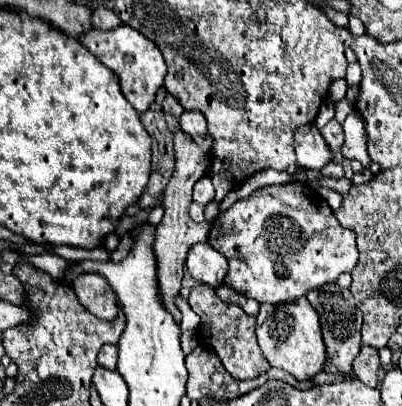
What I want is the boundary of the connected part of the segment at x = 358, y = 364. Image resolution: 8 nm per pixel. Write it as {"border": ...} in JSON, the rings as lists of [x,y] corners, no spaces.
{"border":[[[363,345],[359,351],[359,357],[355,357],[355,365],[353,365],[353,377],[359,379],[361,383],[365,383],[367,387],[377,387],[377,371],[381,367],[379,355],[375,347],[367,347]]]}

